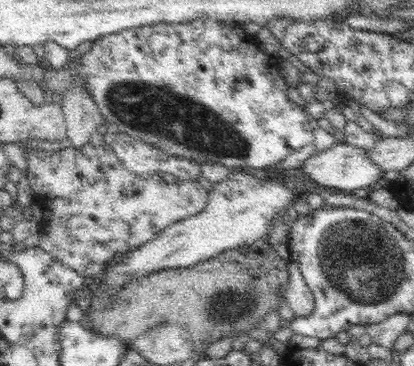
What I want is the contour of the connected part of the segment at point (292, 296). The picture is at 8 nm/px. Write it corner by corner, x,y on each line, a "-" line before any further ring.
289,263
287,270
289,277
283,291
284,297
296,316
308,316
314,310
313,292
309,289
301,271
294,264

